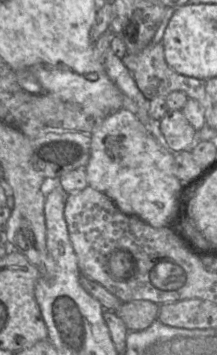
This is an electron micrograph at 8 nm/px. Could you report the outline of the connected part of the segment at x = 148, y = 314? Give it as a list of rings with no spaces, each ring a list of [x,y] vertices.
[[[149,300],[123,302],[115,313],[129,331],[141,331],[158,320],[159,305]]]

